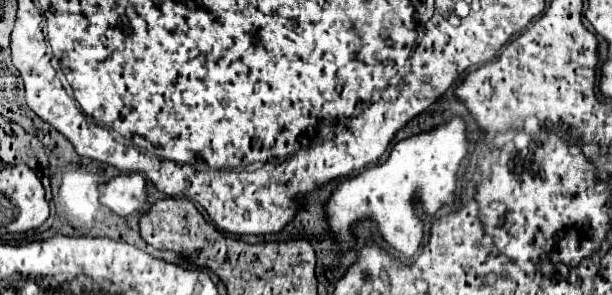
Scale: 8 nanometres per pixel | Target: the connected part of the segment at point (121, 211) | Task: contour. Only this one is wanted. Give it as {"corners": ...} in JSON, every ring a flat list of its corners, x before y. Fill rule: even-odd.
{"corners":[[140,173,118,175,112,181,100,185,98,191,100,203,122,217,138,213,148,205,148,187]]}

